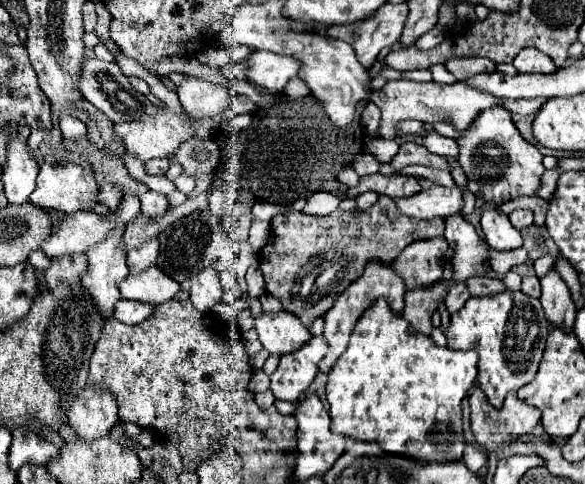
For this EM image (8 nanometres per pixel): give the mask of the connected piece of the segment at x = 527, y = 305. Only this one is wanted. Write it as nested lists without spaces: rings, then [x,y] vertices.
[[[504,289],[488,297],[470,297],[466,305],[452,315],[446,337],[454,349],[476,349],[480,355],[480,387],[494,407],[502,407],[508,391],[530,383],[542,359],[550,323],[538,299],[522,291]]]

